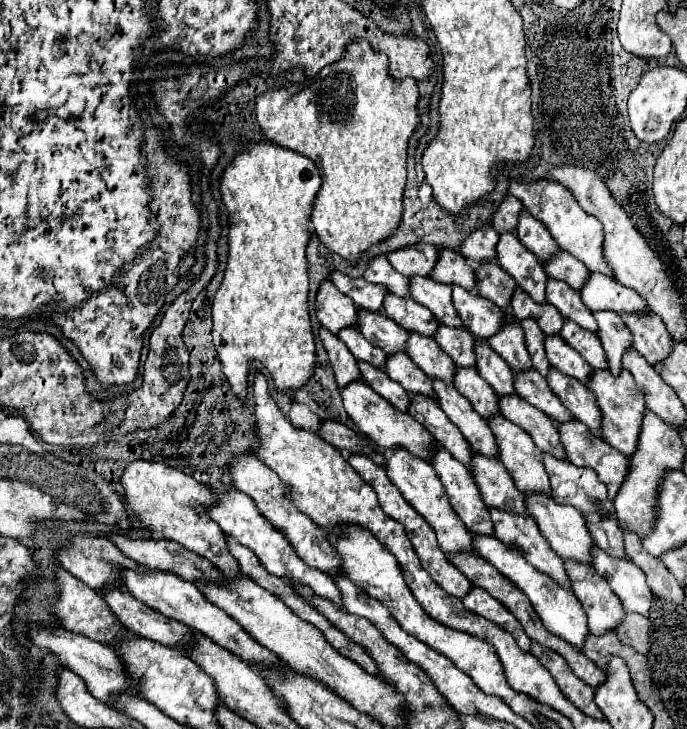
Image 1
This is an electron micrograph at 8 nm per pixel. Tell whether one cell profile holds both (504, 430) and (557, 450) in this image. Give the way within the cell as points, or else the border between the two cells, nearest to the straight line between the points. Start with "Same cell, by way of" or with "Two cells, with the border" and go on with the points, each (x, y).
Two cells, with the border (500, 416), (512, 421), (515, 425), (529, 433), (533, 438), (533, 443), (544, 453)

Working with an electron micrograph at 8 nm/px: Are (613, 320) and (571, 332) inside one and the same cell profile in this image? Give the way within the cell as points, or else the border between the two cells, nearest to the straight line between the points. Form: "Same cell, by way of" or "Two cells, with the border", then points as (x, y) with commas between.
Two cells, with the border (597, 334), (599, 336), (599, 339), (601, 340), (601, 343), (603, 344), (603, 349), (605, 349), (609, 370)

